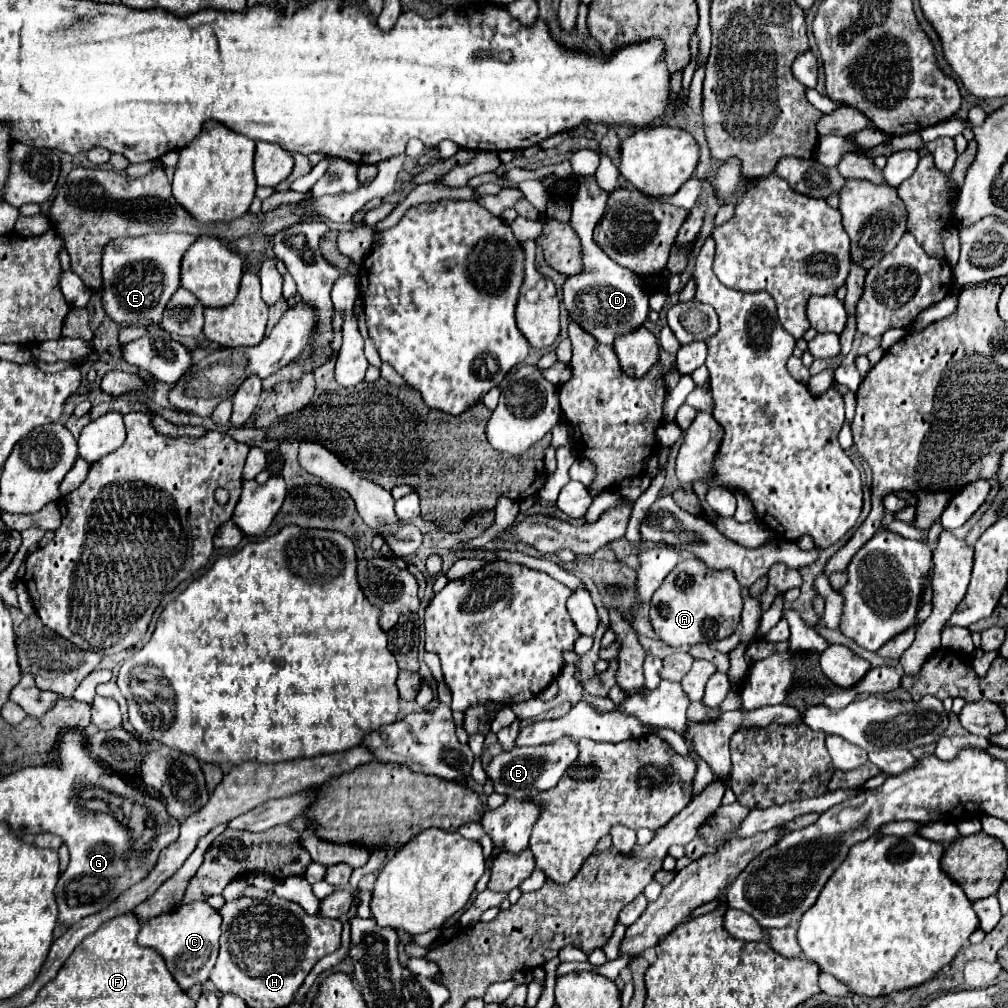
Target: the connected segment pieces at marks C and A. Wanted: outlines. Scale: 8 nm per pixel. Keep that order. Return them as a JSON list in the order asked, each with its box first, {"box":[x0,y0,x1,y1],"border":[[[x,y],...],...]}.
[{"box":[138,902,222,990],"border":[[[208,902],[182,904],[170,914],[162,914],[142,924],[138,932],[138,944],[154,948],[166,962],[170,974],[176,978],[182,990],[188,990],[194,984],[204,984],[210,970],[218,958],[218,938],[220,938],[222,916]]]},{"box":[650,558,742,646],"border":[[[696,558],[678,562],[650,600],[652,628],[658,638],[670,646],[692,646],[700,642],[714,646],[736,632],[740,612],[742,592],[732,572],[712,572]]]}]

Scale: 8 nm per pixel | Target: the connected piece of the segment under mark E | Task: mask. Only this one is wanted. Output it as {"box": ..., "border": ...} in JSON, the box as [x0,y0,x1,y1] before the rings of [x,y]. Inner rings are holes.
{"box":[102,234,196,326],"border":[[[148,234],[108,244],[102,256],[102,304],[106,316],[120,326],[160,324],[164,304],[180,286],[180,260],[194,242],[196,236],[192,234]]]}

